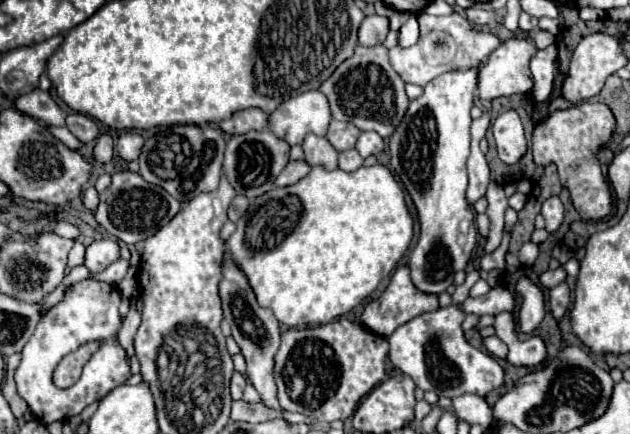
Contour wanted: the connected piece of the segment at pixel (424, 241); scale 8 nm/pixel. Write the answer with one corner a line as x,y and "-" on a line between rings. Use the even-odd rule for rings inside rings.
479,67
465,69
465,71
449,71
425,85
425,91
419,99
413,99
401,125
389,139
391,147
391,169
399,175
405,189
409,191
421,223
421,235
411,251
409,257
409,271
411,281
421,293
439,295
447,291
447,287
453,283
453,277
457,271
465,269
471,251
475,247
477,229
475,229
475,217
473,211
465,199
467,189
467,157
469,157
469,127
471,127
471,107
473,99
477,95
477,77

